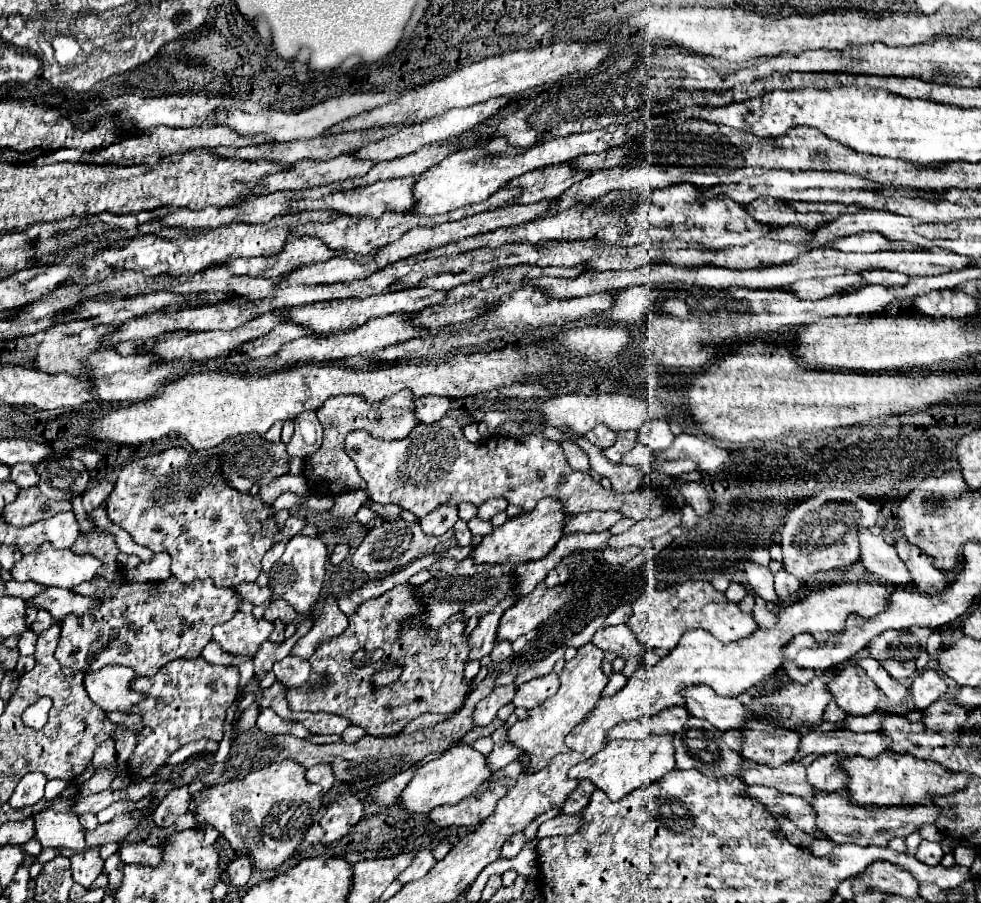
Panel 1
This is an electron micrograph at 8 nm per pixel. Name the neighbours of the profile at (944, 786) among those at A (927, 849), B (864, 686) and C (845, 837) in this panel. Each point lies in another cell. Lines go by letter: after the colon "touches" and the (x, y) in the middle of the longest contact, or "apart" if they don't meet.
A: apart
B: apart
C: touches (903, 806)

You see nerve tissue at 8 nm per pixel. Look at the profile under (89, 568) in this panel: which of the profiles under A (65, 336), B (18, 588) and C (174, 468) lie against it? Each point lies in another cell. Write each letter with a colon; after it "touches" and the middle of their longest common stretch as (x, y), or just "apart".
A: apart
B: touches (31, 581)
C: apart

